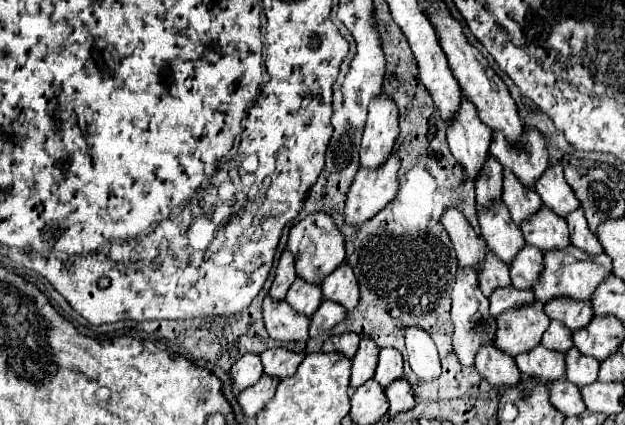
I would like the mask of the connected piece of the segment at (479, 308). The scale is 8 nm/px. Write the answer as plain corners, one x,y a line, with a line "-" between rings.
460,271
456,273
456,285
452,289
452,323
454,323
454,337
452,337
452,347
454,353
458,355
460,365
472,367
478,351
492,343
496,335
496,319
488,311
490,301
488,297
482,295
478,287
478,277
474,271

